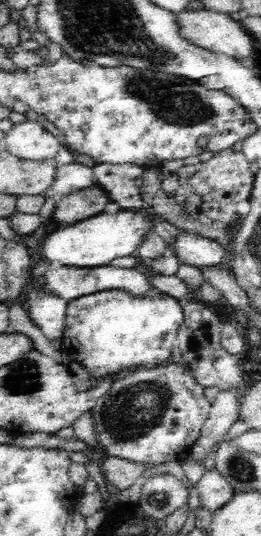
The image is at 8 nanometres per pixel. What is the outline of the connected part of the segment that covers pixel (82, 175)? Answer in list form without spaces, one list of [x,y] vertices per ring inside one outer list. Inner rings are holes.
[[[77,162],[71,164],[60,163],[55,183],[43,196],[45,198],[53,196],[57,201],[64,194],[92,186],[97,186],[97,182],[91,167]]]

